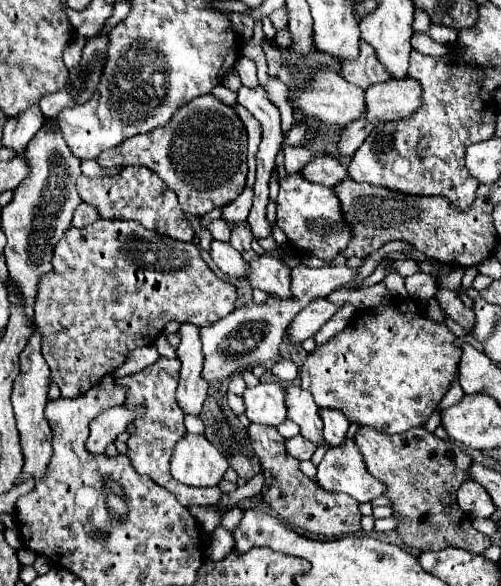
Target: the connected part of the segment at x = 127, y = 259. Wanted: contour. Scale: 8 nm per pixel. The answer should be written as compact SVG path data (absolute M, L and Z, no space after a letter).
M100 219L82 229L70 227L58 241L52 271L44 273L38 283L34 319L42 331L42 355L50 365L52 383L60 387L62 397L78 397L96 379L118 369L134 349L154 345L168 321L210 325L232 313L236 301L236 287L210 271L194 243L162 237L136 221Z

